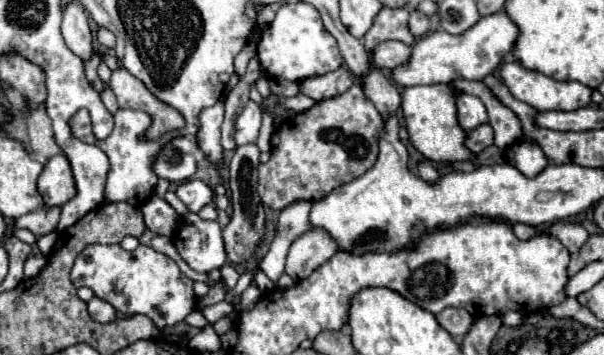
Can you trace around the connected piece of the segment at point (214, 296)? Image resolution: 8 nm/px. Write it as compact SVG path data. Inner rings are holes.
M215 269L211 271L209 274L209 298L205 296L199 304L201 306L211 306L211 304L217 304L217 302L221 302L225 299L226 292L225 292L225 282L221 275L220 269Z

